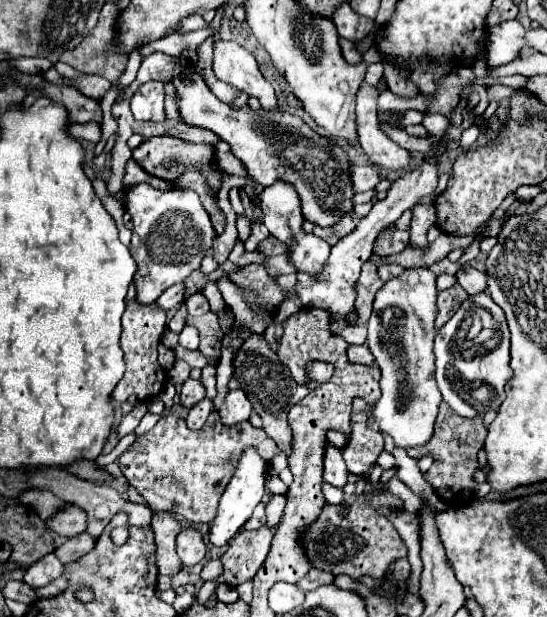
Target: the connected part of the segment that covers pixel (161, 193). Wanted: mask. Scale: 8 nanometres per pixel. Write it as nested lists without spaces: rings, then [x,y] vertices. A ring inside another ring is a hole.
[[[135,184],[135,186],[125,190],[123,204],[125,204],[125,210],[133,218],[133,240],[131,240],[129,252],[135,260],[135,264],[137,264],[137,272],[135,272],[135,278],[133,278],[135,288],[137,288],[137,300],[141,304],[151,304],[169,286],[183,282],[191,272],[199,270],[203,256],[211,250],[215,230],[211,226],[209,214],[203,208],[197,192],[191,190],[191,188],[175,186],[175,188],[169,188],[169,190],[157,190],[151,184]]]

